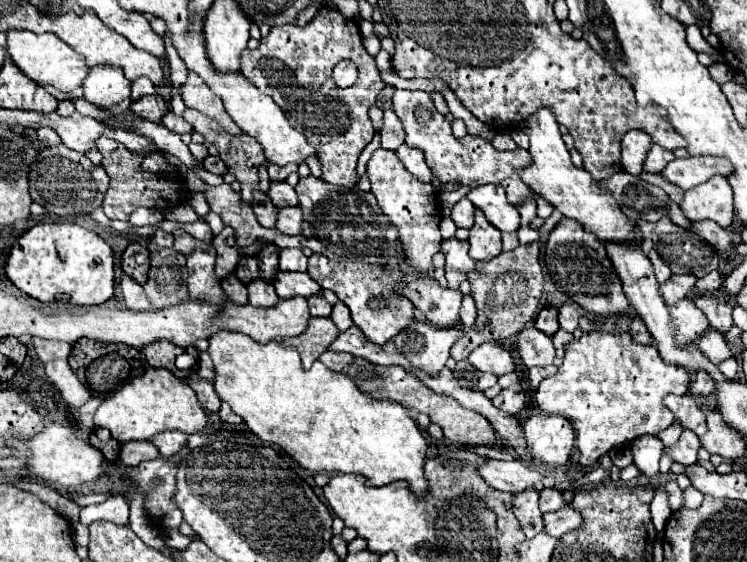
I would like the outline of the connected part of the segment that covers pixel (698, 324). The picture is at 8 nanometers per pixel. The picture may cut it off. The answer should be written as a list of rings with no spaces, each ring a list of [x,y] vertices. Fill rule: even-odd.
[[[683,299],[673,305],[673,319],[675,319],[675,325],[679,327],[677,329],[679,343],[687,343],[693,337],[699,339],[709,327],[705,313],[701,309],[697,309],[695,303],[689,299]]]

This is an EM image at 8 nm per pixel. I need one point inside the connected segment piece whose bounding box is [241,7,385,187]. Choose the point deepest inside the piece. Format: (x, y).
(335, 121)

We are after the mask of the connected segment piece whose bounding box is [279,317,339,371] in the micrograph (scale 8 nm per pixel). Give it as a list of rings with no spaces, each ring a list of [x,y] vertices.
[[[319,317],[319,319],[311,319],[305,333],[297,335],[297,337],[287,337],[287,339],[279,339],[281,345],[293,347],[299,351],[301,361],[303,361],[303,369],[311,369],[311,363],[323,353],[327,351],[327,347],[331,345],[331,341],[335,341],[339,329],[335,327],[335,323],[329,317]]]

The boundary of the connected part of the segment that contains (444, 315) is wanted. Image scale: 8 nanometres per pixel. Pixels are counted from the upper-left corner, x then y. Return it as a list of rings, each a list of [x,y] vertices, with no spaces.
[[[415,281],[407,287],[401,287],[401,295],[411,299],[411,303],[427,315],[435,327],[457,327],[459,309],[461,309],[461,291],[443,289],[437,281]]]

